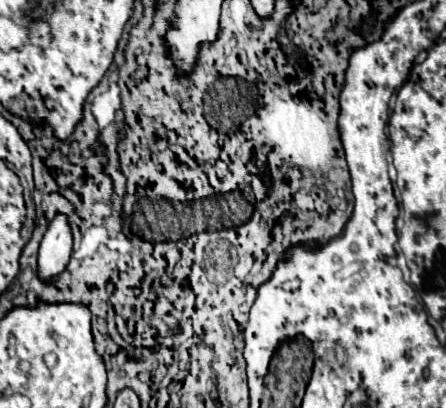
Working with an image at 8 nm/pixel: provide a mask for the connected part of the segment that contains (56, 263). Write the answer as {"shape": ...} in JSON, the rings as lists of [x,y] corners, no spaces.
{"shape":[[[56,214],[40,244],[38,274],[40,278],[54,278],[64,270],[72,256],[72,230],[66,214]]]}

